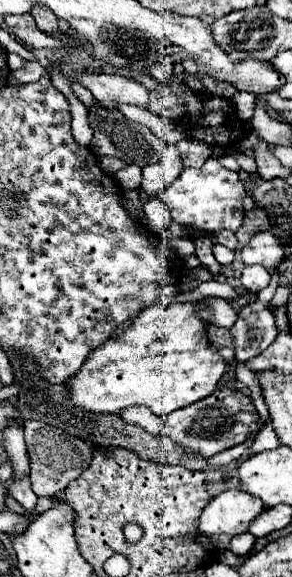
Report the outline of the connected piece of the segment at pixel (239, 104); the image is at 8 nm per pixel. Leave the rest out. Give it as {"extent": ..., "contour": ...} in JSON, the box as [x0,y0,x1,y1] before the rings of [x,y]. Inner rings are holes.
{"extent":[234,91,256,125],"contour":[[[238,91],[234,95],[234,105],[238,109],[238,117],[250,125],[250,117],[254,113],[254,105],[256,105],[256,95],[254,93],[246,93],[246,91]]]}

